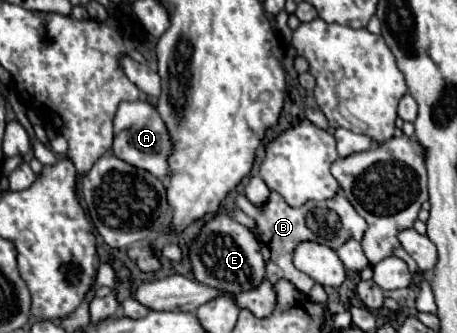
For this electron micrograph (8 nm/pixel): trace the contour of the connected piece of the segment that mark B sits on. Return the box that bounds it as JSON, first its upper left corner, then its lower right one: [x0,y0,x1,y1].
[236,191,368,295]

